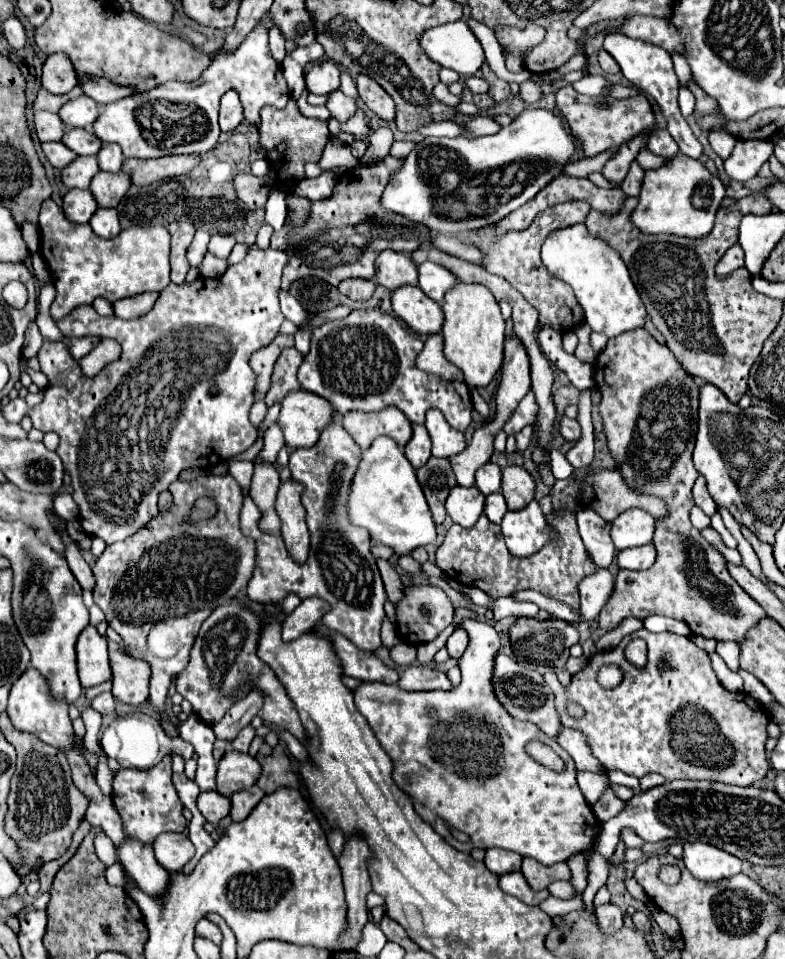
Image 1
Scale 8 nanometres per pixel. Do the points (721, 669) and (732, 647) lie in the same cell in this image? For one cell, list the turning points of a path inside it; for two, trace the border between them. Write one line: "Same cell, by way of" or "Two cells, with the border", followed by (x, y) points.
Two cells, with the border (713, 649), (724, 659), (726, 666), (728, 666), (728, 668), (732, 670), (732, 672), (738, 673)

